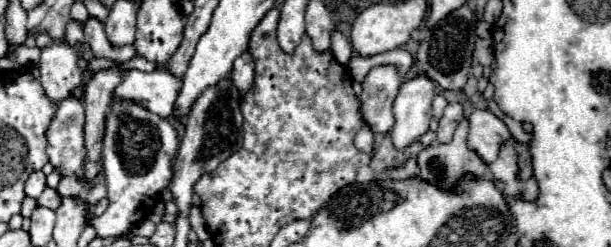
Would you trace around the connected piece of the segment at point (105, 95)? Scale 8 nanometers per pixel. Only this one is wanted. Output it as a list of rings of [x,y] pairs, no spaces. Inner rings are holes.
[[[134,57],[130,61],[124,61],[120,63],[118,67],[112,67],[112,69],[100,69],[92,75],[92,79],[88,81],[86,85],[86,93],[84,93],[84,105],[86,105],[86,123],[84,123],[84,131],[86,131],[86,149],[88,149],[88,155],[86,155],[86,179],[90,181],[90,185],[94,185],[96,181],[96,175],[98,171],[102,169],[100,165],[100,157],[102,157],[102,135],[104,135],[104,117],[106,117],[106,111],[112,103],[112,93],[116,89],[116,83],[120,81],[122,77],[122,71],[126,69],[140,69],[140,71],[154,71],[154,69],[162,69],[158,67],[156,63],[152,61],[144,61],[142,57]]]

